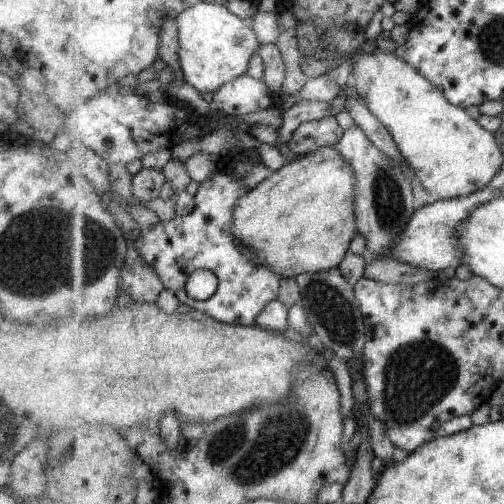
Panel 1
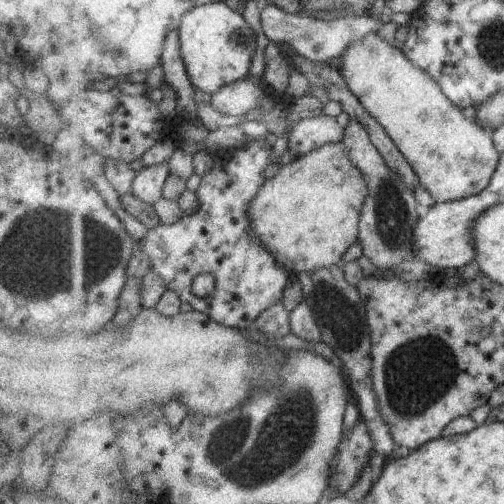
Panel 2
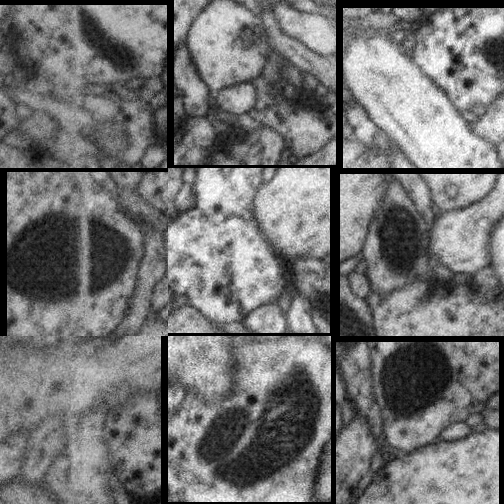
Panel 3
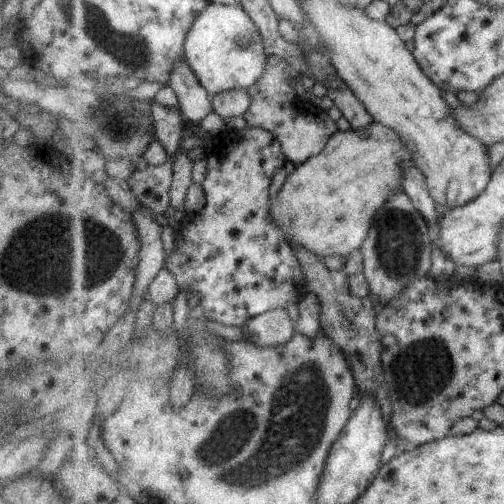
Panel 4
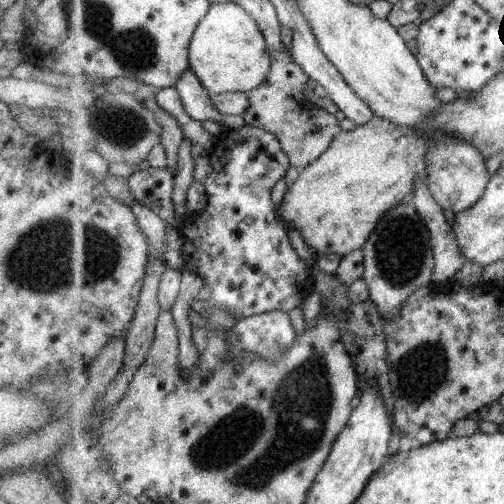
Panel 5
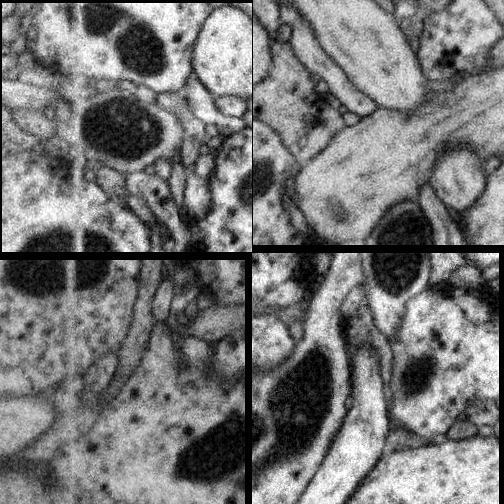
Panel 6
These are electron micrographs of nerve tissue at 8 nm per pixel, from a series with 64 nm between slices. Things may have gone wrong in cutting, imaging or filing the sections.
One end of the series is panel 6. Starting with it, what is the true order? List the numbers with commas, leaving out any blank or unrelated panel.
6, 5, 4, 3, 2, 1

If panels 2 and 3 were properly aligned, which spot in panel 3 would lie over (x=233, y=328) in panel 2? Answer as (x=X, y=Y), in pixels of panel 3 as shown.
(x=226, y=324)

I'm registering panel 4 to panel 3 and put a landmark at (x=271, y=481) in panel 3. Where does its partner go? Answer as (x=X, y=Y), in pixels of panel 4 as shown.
(x=276, y=484)

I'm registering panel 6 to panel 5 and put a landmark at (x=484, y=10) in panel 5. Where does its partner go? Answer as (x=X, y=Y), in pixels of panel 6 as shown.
(x=484, y=2)

